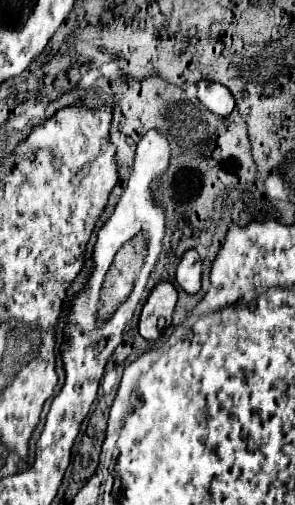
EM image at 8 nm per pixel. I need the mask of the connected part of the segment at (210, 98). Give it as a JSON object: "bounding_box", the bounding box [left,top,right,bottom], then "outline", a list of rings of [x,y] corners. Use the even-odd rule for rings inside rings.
{"bounding_box":[196,80,234,116],"outline":[[[200,80],[196,86],[198,86],[198,100],[216,116],[228,116],[234,110],[234,96],[226,86],[210,80]]]}

